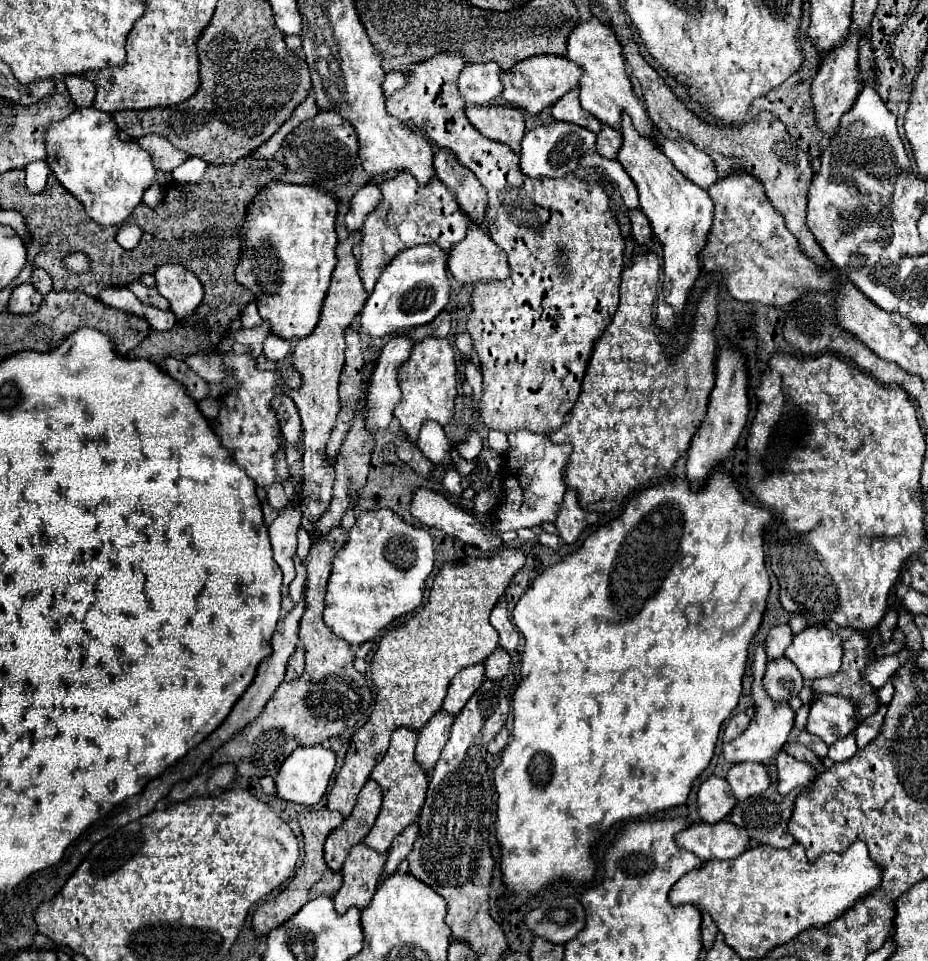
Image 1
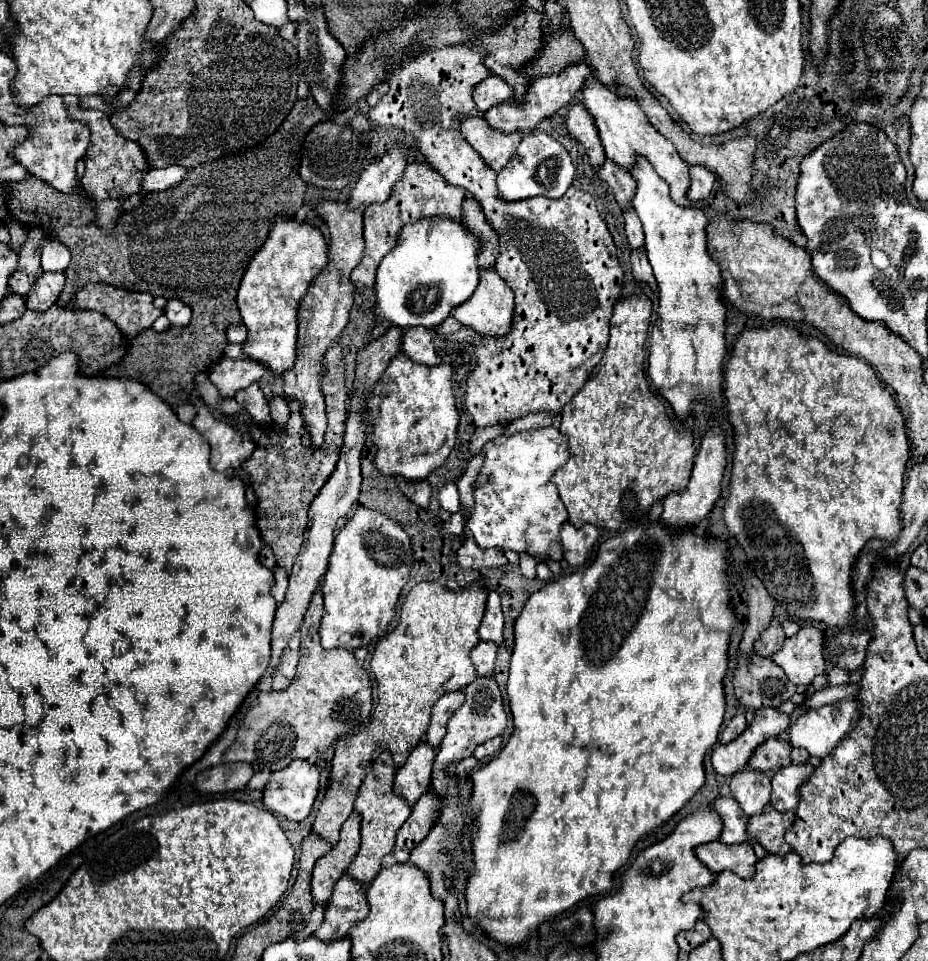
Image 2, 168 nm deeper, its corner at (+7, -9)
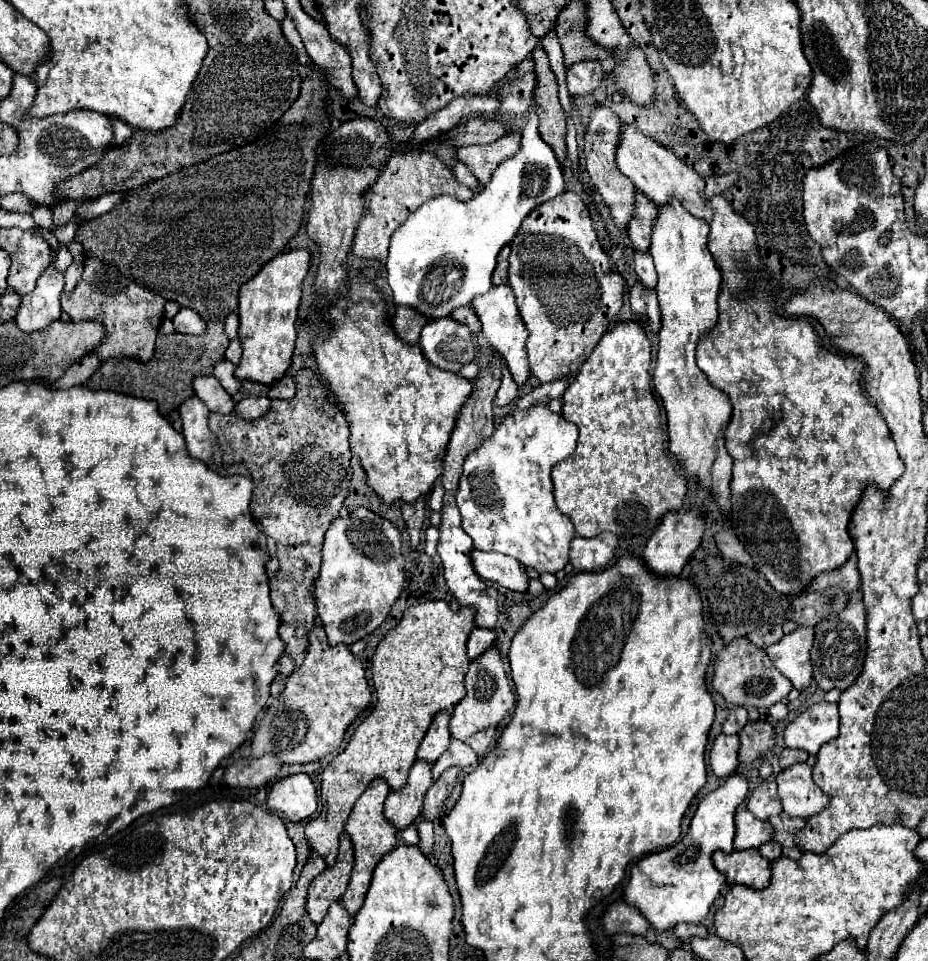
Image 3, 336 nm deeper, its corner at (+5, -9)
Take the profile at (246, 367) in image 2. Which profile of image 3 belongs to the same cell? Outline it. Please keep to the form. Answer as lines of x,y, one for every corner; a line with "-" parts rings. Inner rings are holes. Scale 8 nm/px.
221,360
221,362
217,362
217,366
215,366
215,372
213,372
213,376
221,382
221,386
233,396
233,394
237,394
239,392
239,388
241,388
241,382
235,378
235,364
231,364
229,360

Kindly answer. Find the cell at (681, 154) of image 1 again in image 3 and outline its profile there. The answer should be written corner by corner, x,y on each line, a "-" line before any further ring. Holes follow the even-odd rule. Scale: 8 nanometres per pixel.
731,172
731,174
723,174
723,176
711,176
707,178
707,186
705,186
705,194
709,198
717,196
717,194
723,194
725,190
729,190
739,178
739,172

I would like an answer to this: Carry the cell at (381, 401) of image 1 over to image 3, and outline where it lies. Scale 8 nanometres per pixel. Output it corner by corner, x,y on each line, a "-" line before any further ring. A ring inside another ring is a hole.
449,316
429,322
421,332
419,344
433,366
449,372
459,372
465,364
477,358
475,338
469,328

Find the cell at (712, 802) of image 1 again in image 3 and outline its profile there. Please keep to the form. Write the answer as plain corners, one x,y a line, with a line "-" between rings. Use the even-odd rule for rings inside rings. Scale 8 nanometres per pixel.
739,810
735,816
737,834
735,834
735,850
747,850
747,848
759,848
767,842
771,842
773,828
767,820
755,818
749,810

